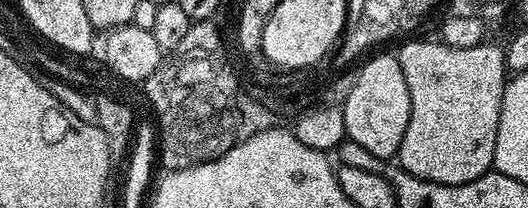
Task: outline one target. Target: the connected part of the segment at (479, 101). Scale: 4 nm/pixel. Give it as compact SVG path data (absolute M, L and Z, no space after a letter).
M441 40L408 42L395 56L402 64L406 88L410 88L410 124L398 151L399 169L434 184L457 186L493 169L494 144L498 140L498 120L502 112L502 96L506 85L504 50L485 40L472 48L450 47Z

